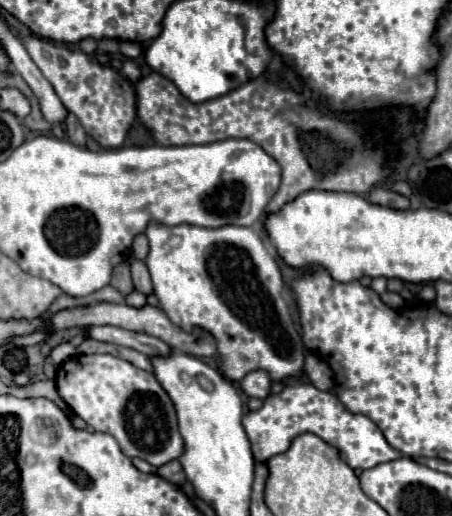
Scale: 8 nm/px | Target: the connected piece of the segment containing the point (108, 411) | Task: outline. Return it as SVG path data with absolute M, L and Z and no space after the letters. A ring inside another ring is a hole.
M74 355L58 367L56 389L66 405L74 411L74 415L82 417L92 429L112 435L124 455L140 457L154 467L162 467L184 453L184 441L178 433L174 405L152 373L138 369L132 363L114 355Z

